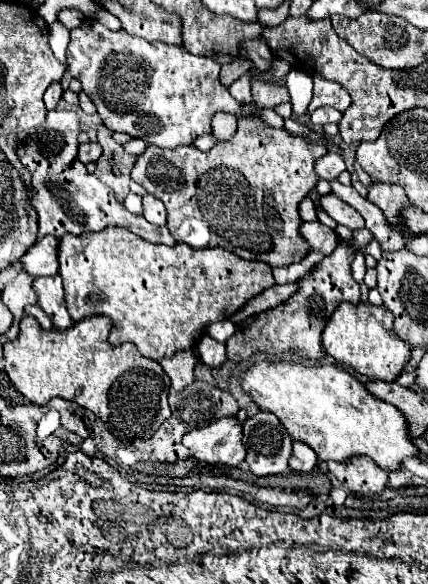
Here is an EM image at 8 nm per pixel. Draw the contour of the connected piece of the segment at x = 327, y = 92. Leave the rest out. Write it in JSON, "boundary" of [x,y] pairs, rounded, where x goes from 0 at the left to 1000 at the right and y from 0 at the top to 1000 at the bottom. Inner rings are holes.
{"boundary":[[[734,130],[734,168],[720,182],[724,195],[748,182],[776,182],[794,192],[808,192],[818,178],[822,178],[818,161],[790,140],[762,137],[752,130]]]}

